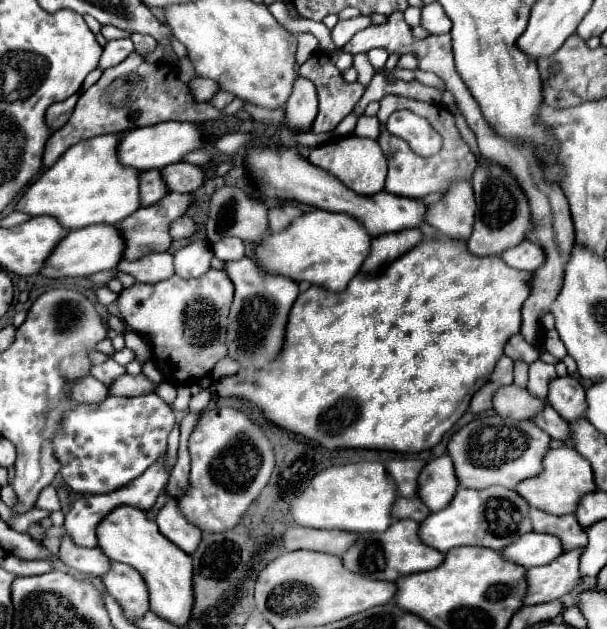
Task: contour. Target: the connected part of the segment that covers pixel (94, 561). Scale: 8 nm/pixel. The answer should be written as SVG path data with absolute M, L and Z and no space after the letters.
M68 536L62 538L62 546L58 556L70 564L72 568L92 574L92 576L104 576L110 570L110 558L102 554L100 548L82 548L76 546Z

